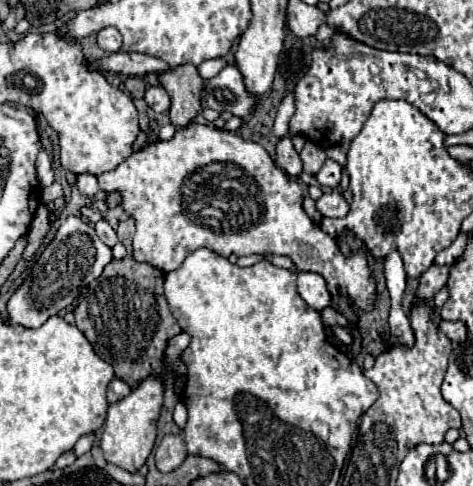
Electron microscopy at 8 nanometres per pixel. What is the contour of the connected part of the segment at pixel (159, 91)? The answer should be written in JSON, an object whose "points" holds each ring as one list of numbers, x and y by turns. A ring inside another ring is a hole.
{"points":[[150,86,144,94,144,100,154,112,166,112,170,108,170,96,162,86]]}

